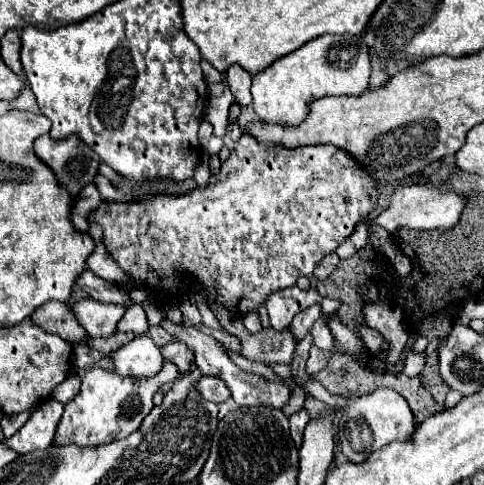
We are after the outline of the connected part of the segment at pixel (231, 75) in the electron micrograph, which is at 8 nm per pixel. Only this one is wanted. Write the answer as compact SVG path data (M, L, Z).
M232 64L228 70L228 84L230 84L230 92L234 96L234 100L240 106L248 106L252 103L252 74L246 72L240 64Z

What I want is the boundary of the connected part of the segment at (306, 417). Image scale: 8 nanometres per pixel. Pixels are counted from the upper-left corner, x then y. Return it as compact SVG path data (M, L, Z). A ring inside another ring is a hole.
M302 408L302 410L298 410L296 414L292 414L288 420L290 420L290 434L292 434L292 440L294 440L296 446L300 448L300 446L302 446L304 428L306 428L306 424L310 422L310 414Z

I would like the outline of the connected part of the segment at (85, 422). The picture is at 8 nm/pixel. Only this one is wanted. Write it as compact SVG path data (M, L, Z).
M164 362L162 372L156 378L140 380L140 378L126 378L116 372L108 372L104 368L92 368L82 378L82 388L76 394L72 402L64 406L64 414L58 422L54 444L56 446L70 446L76 444L80 448L84 446L100 446L104 442L112 442L116 438L126 438L132 434L140 422L150 414L154 408L152 396L156 390L166 384L178 380L180 372L178 366Z

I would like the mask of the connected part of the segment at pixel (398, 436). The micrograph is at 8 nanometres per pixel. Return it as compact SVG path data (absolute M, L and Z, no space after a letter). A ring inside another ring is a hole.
M308 378L306 390L310 396L318 400L344 408L344 416L340 420L340 430L338 430L338 444L342 442L342 452L352 462L364 462L372 452L392 442L412 442L412 434L416 430L414 414L408 402L394 390L380 388L360 398L342 398L342 396L332 396L328 390L324 390L324 386L316 378Z

